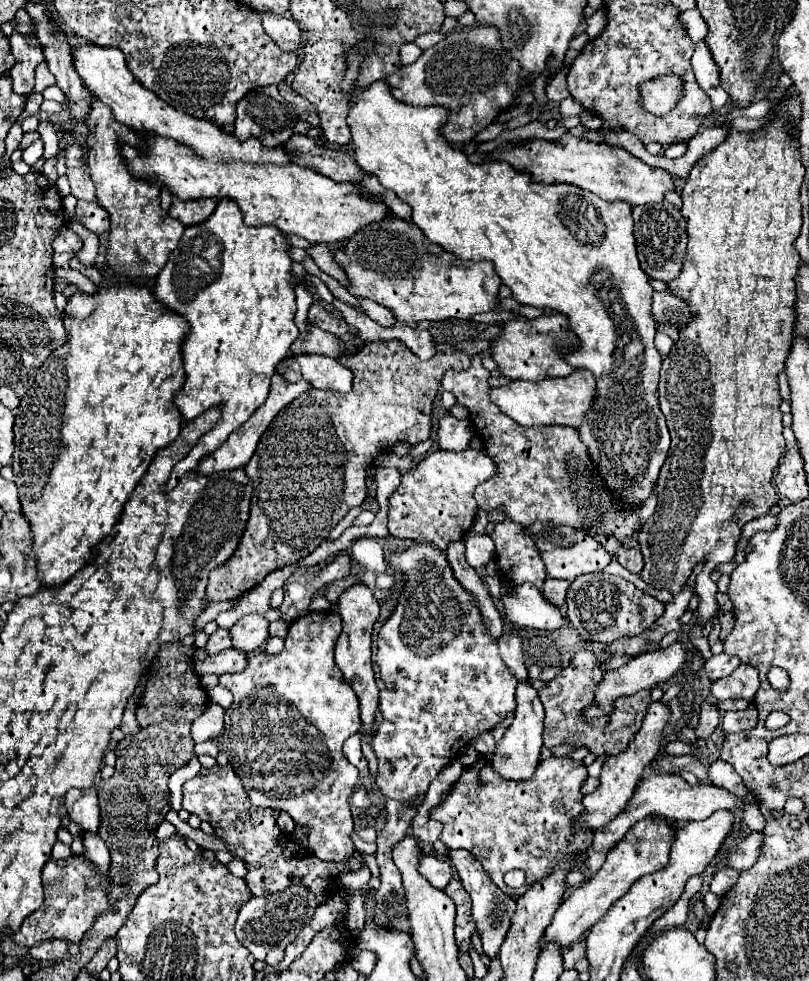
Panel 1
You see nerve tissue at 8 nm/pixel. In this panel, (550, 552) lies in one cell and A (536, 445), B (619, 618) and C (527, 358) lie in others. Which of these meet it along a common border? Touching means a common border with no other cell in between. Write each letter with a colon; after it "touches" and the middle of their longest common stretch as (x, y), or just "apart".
A: touches (552, 522)
B: touches (586, 573)
C: apart

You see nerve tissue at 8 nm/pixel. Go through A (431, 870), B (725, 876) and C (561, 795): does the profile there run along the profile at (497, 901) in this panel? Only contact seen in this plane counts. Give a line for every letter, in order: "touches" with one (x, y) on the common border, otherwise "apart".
A: touches (451, 865)
B: apart
C: touches (483, 868)

